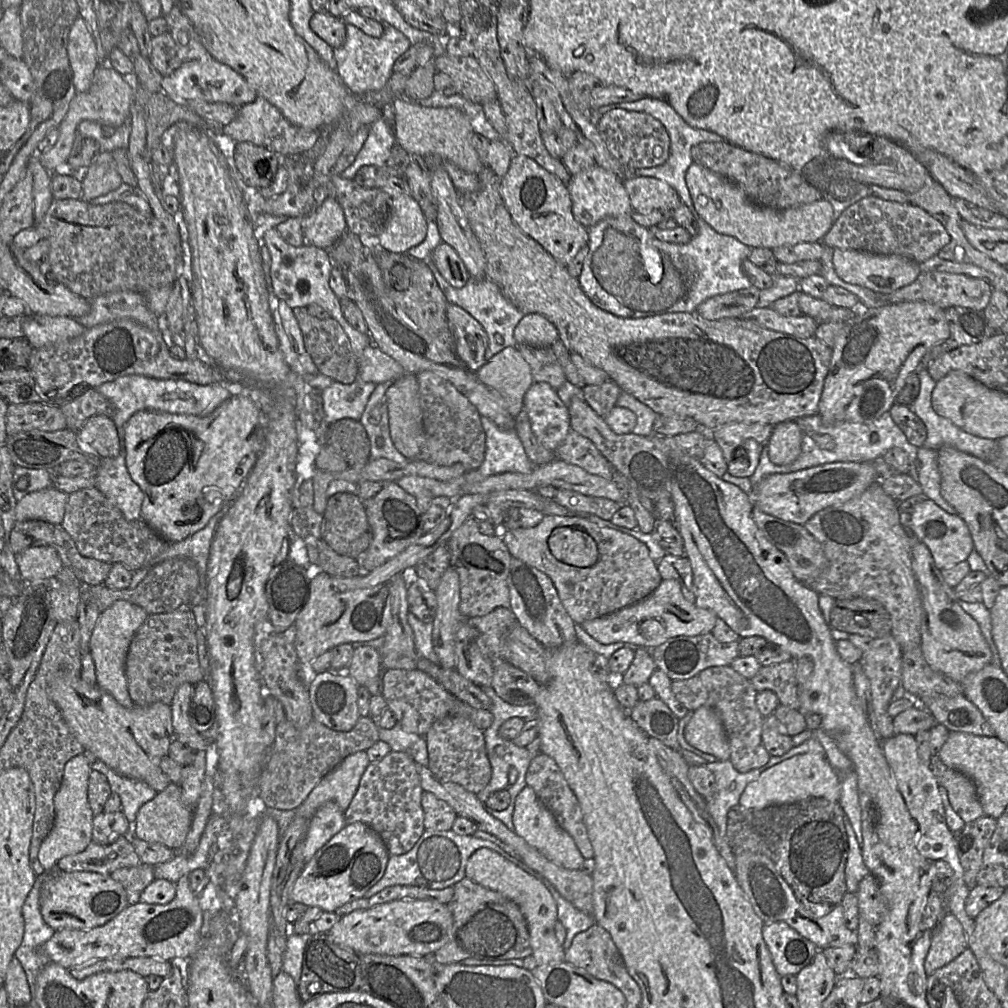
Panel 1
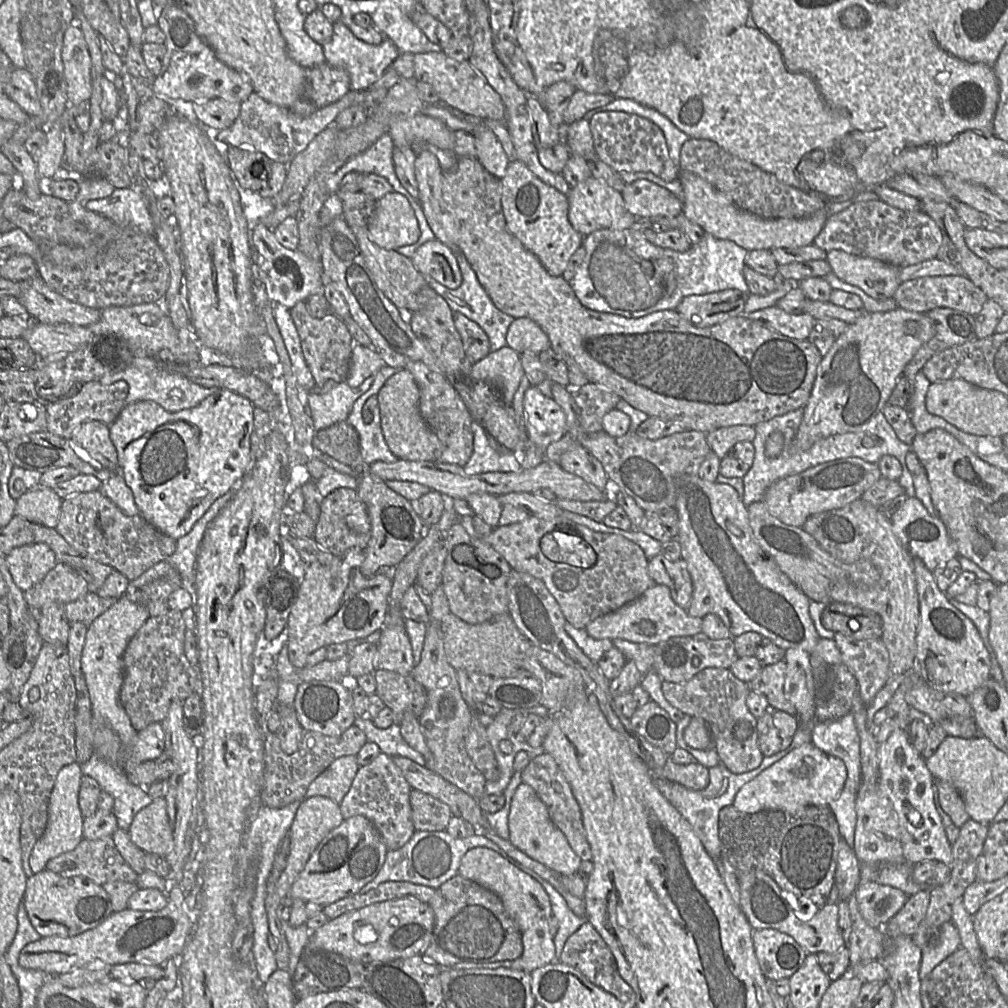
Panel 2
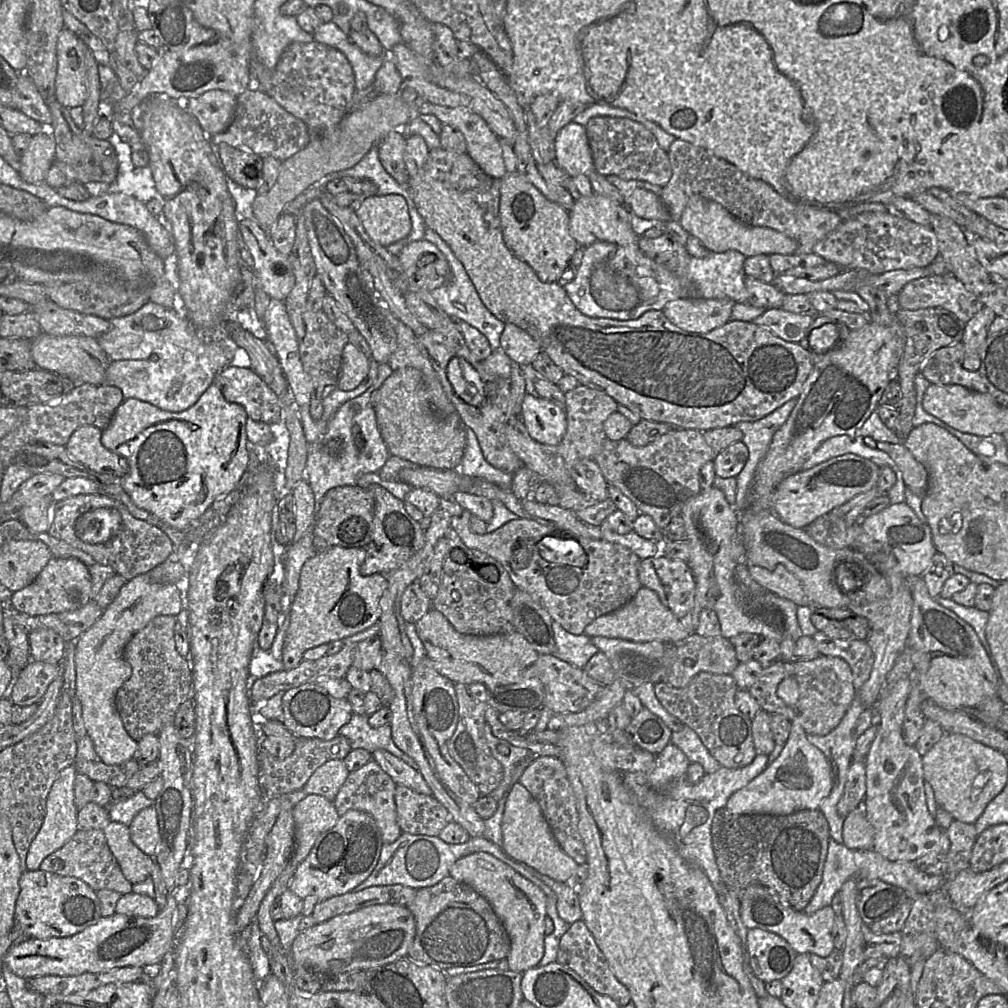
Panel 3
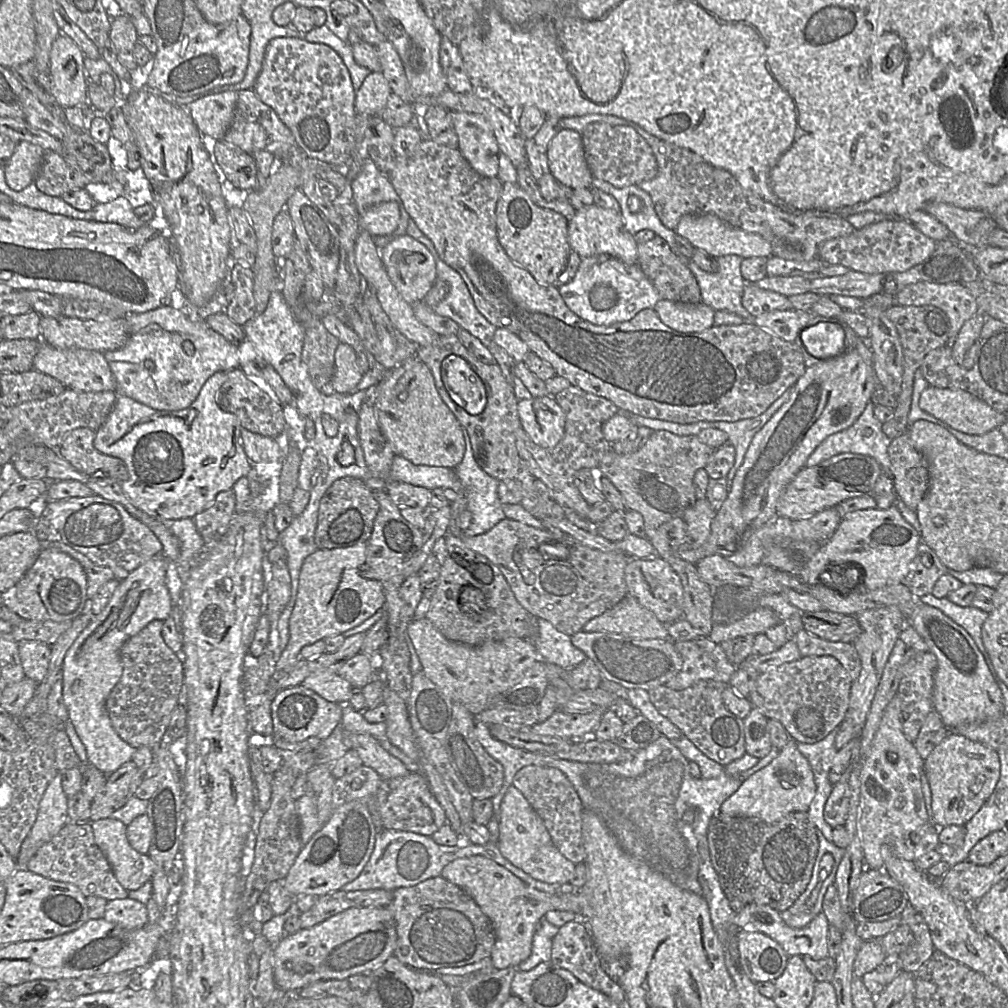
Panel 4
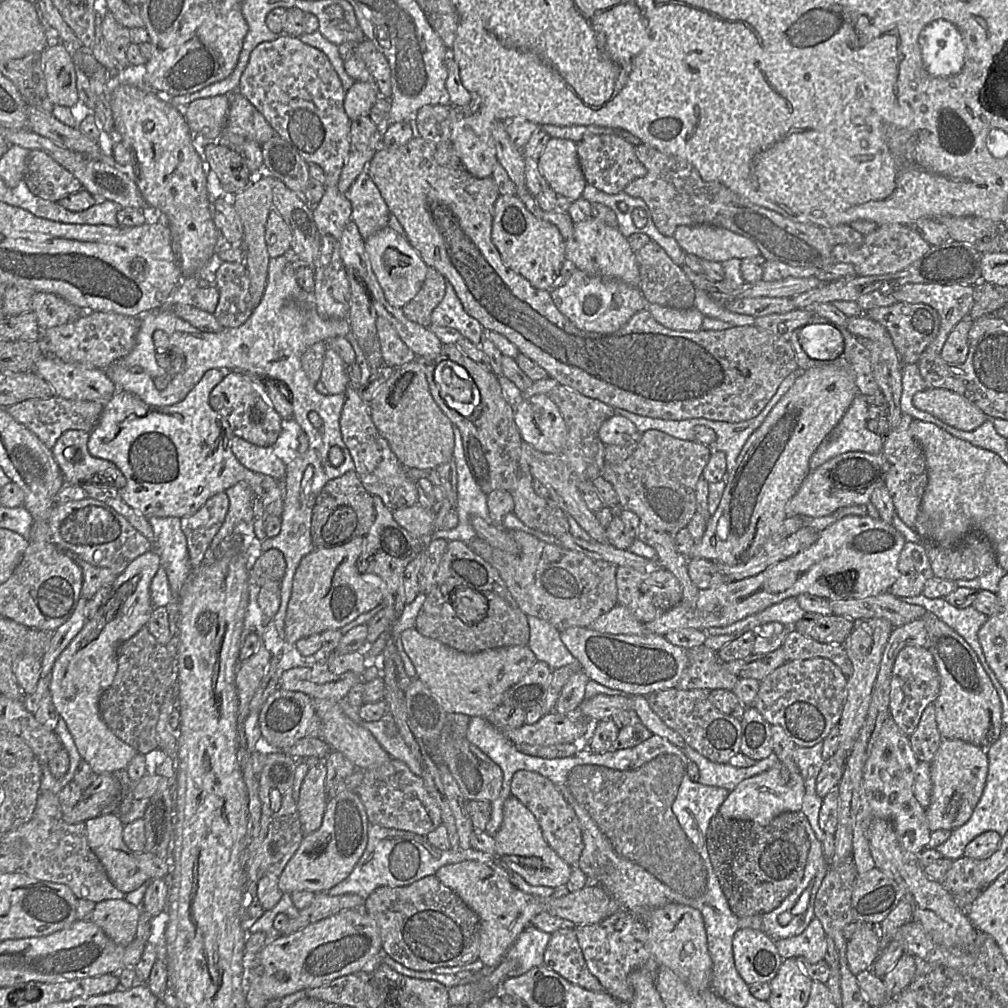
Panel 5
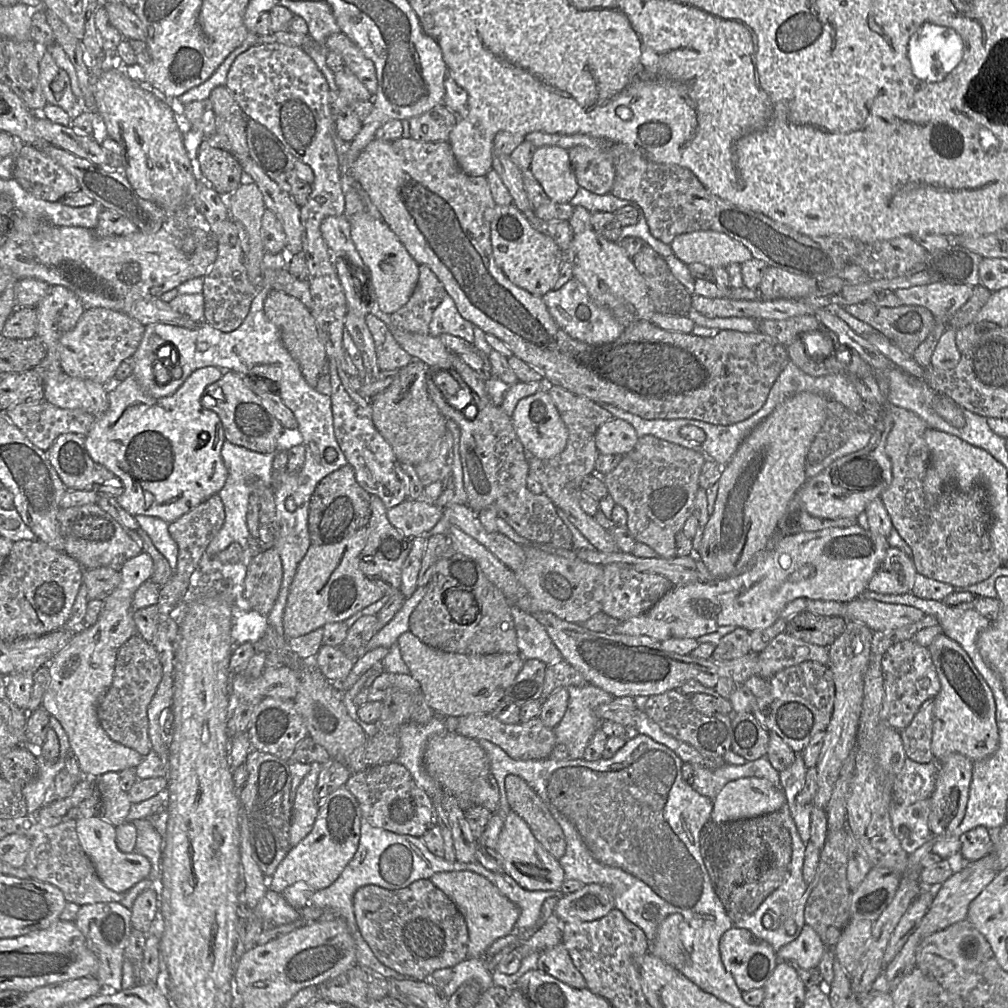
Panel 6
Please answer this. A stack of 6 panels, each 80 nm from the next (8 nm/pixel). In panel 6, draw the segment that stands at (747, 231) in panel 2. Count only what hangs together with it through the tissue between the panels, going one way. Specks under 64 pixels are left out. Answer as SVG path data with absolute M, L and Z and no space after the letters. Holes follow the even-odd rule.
M699 230L675 236L670 243L674 256L685 264L701 263L709 268L742 264L752 257L740 242L724 233Z

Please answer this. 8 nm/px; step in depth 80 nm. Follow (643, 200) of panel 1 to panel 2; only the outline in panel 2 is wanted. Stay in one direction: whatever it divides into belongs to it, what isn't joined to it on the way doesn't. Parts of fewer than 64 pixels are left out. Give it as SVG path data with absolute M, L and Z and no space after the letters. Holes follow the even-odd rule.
M646 179L624 185L622 196L635 218L677 217L682 213L682 202L670 190Z

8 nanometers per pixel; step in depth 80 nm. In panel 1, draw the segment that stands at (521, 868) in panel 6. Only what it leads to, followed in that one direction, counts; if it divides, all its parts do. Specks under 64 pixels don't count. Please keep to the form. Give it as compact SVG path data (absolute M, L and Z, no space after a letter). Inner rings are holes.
M528 785L515 799L513 824L514 832L551 862L569 870L579 870L582 867L585 859L574 839L559 826L553 814L541 803L534 790Z

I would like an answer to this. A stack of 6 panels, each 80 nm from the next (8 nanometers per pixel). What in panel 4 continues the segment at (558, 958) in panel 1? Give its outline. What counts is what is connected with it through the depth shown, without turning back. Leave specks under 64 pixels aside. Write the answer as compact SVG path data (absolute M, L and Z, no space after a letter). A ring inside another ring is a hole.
M481 855L450 862L443 868L441 877L462 888L492 921L496 941L490 959L497 970L517 967L530 956L536 927L547 912L569 911L583 919L586 898L582 892L545 893L529 886L505 867Z

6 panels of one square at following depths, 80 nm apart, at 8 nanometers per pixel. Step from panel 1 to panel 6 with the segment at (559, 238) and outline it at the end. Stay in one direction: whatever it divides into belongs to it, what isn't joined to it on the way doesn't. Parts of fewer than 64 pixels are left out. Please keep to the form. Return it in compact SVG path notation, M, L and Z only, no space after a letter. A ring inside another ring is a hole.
M513 203L496 205L490 239L495 262L512 283L539 297L553 290L565 253L550 236L533 228L528 217Z

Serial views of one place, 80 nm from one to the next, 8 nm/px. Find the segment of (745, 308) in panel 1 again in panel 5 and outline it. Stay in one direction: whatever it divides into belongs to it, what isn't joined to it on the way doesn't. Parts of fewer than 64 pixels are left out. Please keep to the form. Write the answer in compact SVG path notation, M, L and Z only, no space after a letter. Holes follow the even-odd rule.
M649 304L647 309L658 323L675 331L699 331L705 318L694 307L680 310L658 304Z

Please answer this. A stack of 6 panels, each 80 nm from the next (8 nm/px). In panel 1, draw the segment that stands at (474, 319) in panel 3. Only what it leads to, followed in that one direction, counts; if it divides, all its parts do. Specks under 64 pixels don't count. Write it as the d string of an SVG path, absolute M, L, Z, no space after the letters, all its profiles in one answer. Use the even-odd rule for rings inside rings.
M430 260L430 268L440 289L447 299L448 304L455 304L466 310L482 325L485 330L488 336L488 347L485 353L485 362L507 347L518 346L514 338L514 330L525 314L520 312L504 297L495 283L491 282L487 278L474 279L471 277L464 287L454 288L434 267L432 260Z

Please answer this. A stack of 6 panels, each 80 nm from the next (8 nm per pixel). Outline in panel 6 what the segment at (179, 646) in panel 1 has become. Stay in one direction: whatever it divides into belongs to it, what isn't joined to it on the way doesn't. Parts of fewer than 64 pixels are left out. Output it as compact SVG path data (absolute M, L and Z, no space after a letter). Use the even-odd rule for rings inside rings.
M136 634L119 648L112 684L101 697L97 708L99 723L108 736L142 756L152 750L147 711L161 679L162 664L156 649Z

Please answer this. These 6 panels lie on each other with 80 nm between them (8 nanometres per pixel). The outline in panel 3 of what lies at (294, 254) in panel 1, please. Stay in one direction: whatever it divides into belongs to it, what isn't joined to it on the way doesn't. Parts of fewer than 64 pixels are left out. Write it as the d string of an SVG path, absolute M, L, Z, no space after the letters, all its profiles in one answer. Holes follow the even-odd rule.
M255 220L238 221L242 245L247 247L253 257L253 272L258 284L271 299L285 302L295 284L295 275L288 255L281 254L274 247L269 233L264 231Z

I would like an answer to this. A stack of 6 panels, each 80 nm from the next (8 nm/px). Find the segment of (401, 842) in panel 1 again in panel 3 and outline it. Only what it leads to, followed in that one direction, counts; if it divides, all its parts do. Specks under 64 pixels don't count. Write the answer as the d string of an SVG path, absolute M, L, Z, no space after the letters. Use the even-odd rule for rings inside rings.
M371 760L363 767L349 773L333 804L339 816L345 814L348 810L359 810L371 815L376 821L383 842L391 844L395 842L403 832L397 823L395 804L396 787L397 784L392 778L376 761Z

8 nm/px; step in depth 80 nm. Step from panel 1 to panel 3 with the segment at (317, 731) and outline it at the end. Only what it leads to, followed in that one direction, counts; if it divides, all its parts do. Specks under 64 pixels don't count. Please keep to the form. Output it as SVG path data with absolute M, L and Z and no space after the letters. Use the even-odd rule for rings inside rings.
M258 734L258 759L260 763L259 781L262 795L265 799L273 798L303 789L309 778L321 765L330 760L343 760L352 750L348 738L336 736L331 740L320 740L318 738L300 738L297 739L296 747L293 753L283 760L279 760L270 755L262 747L262 738L268 737L264 734Z

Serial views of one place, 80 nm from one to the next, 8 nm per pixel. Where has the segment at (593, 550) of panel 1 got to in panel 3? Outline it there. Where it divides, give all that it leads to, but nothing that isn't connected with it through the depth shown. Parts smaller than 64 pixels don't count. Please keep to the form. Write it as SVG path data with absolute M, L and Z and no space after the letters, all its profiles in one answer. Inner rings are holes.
M570 535L545 536L538 542L537 548L540 556L550 563L584 567L588 561L583 547Z

